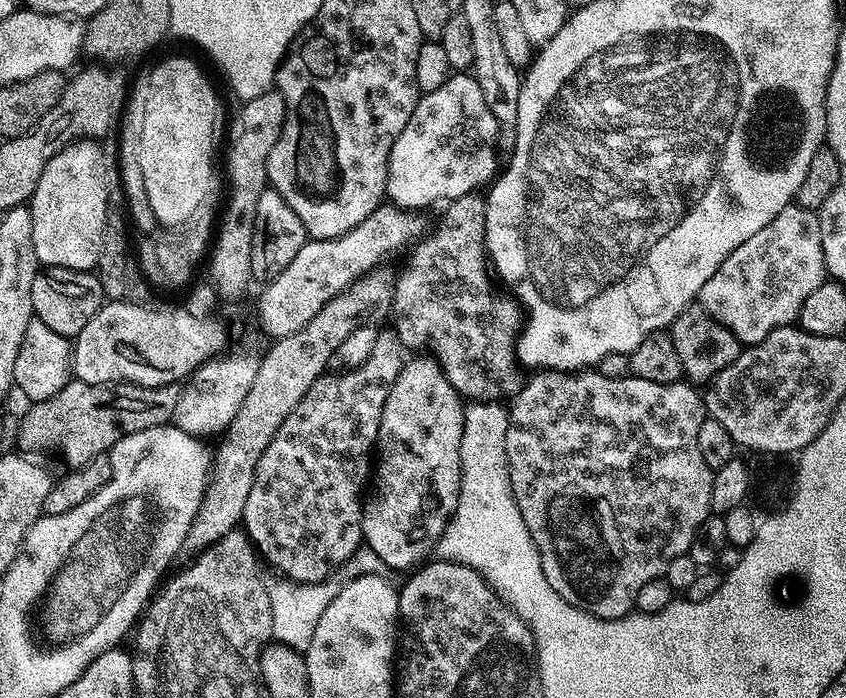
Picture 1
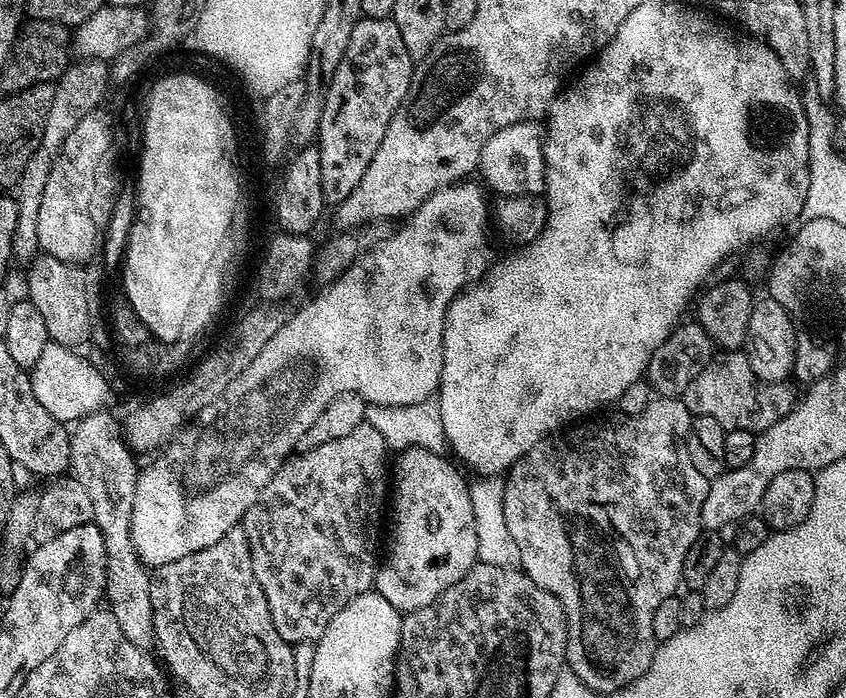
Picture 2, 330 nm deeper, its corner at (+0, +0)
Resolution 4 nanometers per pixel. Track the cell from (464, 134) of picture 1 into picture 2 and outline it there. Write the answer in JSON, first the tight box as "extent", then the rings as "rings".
{"extent":[478,120,546,197],"rings":[[[524,120],[521,124],[500,130],[482,150],[478,172],[484,175],[483,183],[488,183],[493,193],[501,196],[539,197],[543,193],[546,178],[545,139],[545,129],[535,120]]]}

